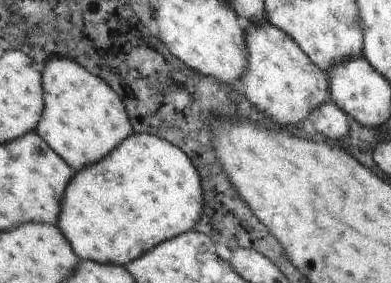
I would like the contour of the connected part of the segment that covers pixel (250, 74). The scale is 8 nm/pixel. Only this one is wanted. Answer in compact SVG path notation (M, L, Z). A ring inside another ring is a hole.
M268 21L251 22L245 29L248 67L241 77L245 97L256 109L282 125L298 125L311 112L331 101L328 73L323 72L281 29Z

